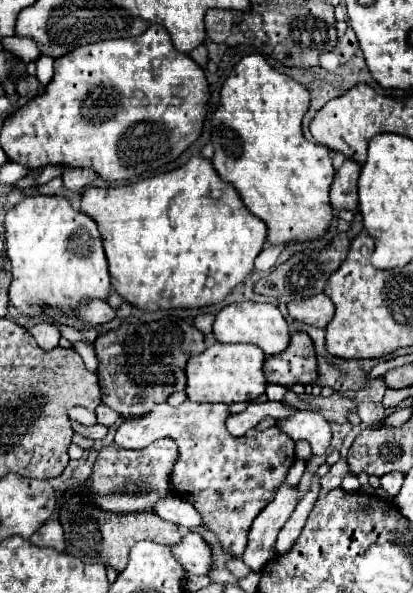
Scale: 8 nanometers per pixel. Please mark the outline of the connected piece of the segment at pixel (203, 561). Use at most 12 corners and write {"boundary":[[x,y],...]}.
{"boundary":[[189,532],[173,550],[189,574],[207,576],[213,554]]}

